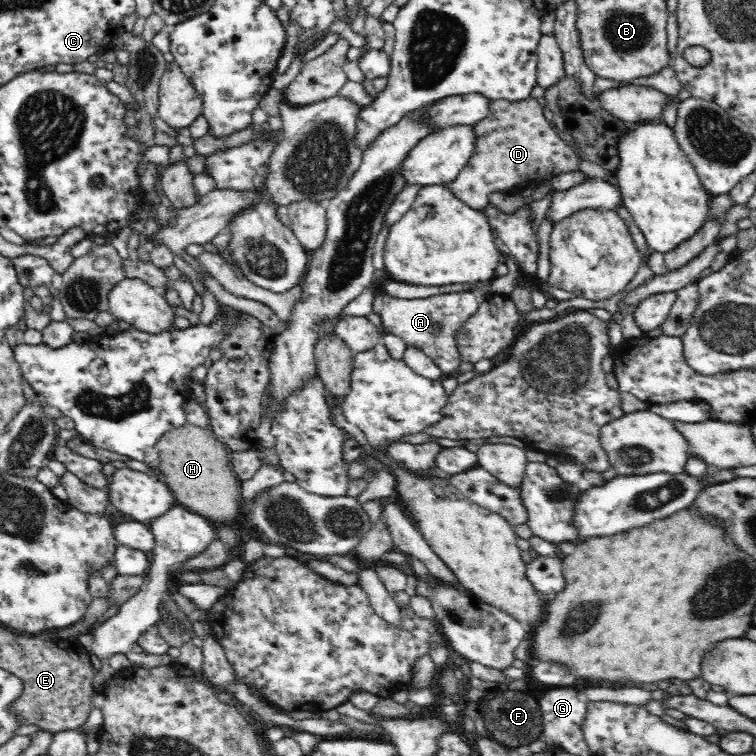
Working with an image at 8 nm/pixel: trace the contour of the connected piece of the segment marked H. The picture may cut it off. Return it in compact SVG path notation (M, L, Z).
M188 422L164 431L156 441L157 468L166 477L179 505L203 515L216 526L229 525L243 509L240 488L242 480L234 475L229 461L230 450L220 442L210 427L200 428Z

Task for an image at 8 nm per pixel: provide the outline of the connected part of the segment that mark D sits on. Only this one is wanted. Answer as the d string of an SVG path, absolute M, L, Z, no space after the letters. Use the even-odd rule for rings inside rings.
M528 97L517 101L494 99L490 104L490 112L484 120L476 122L477 144L474 154L469 158L468 164L460 172L443 185L466 206L481 210L486 206L488 196L492 192L513 192L522 182L530 182L535 178L542 178L546 174L560 174L579 170L578 157L574 150L560 136L550 120L550 114L545 110L544 103L536 98Z

